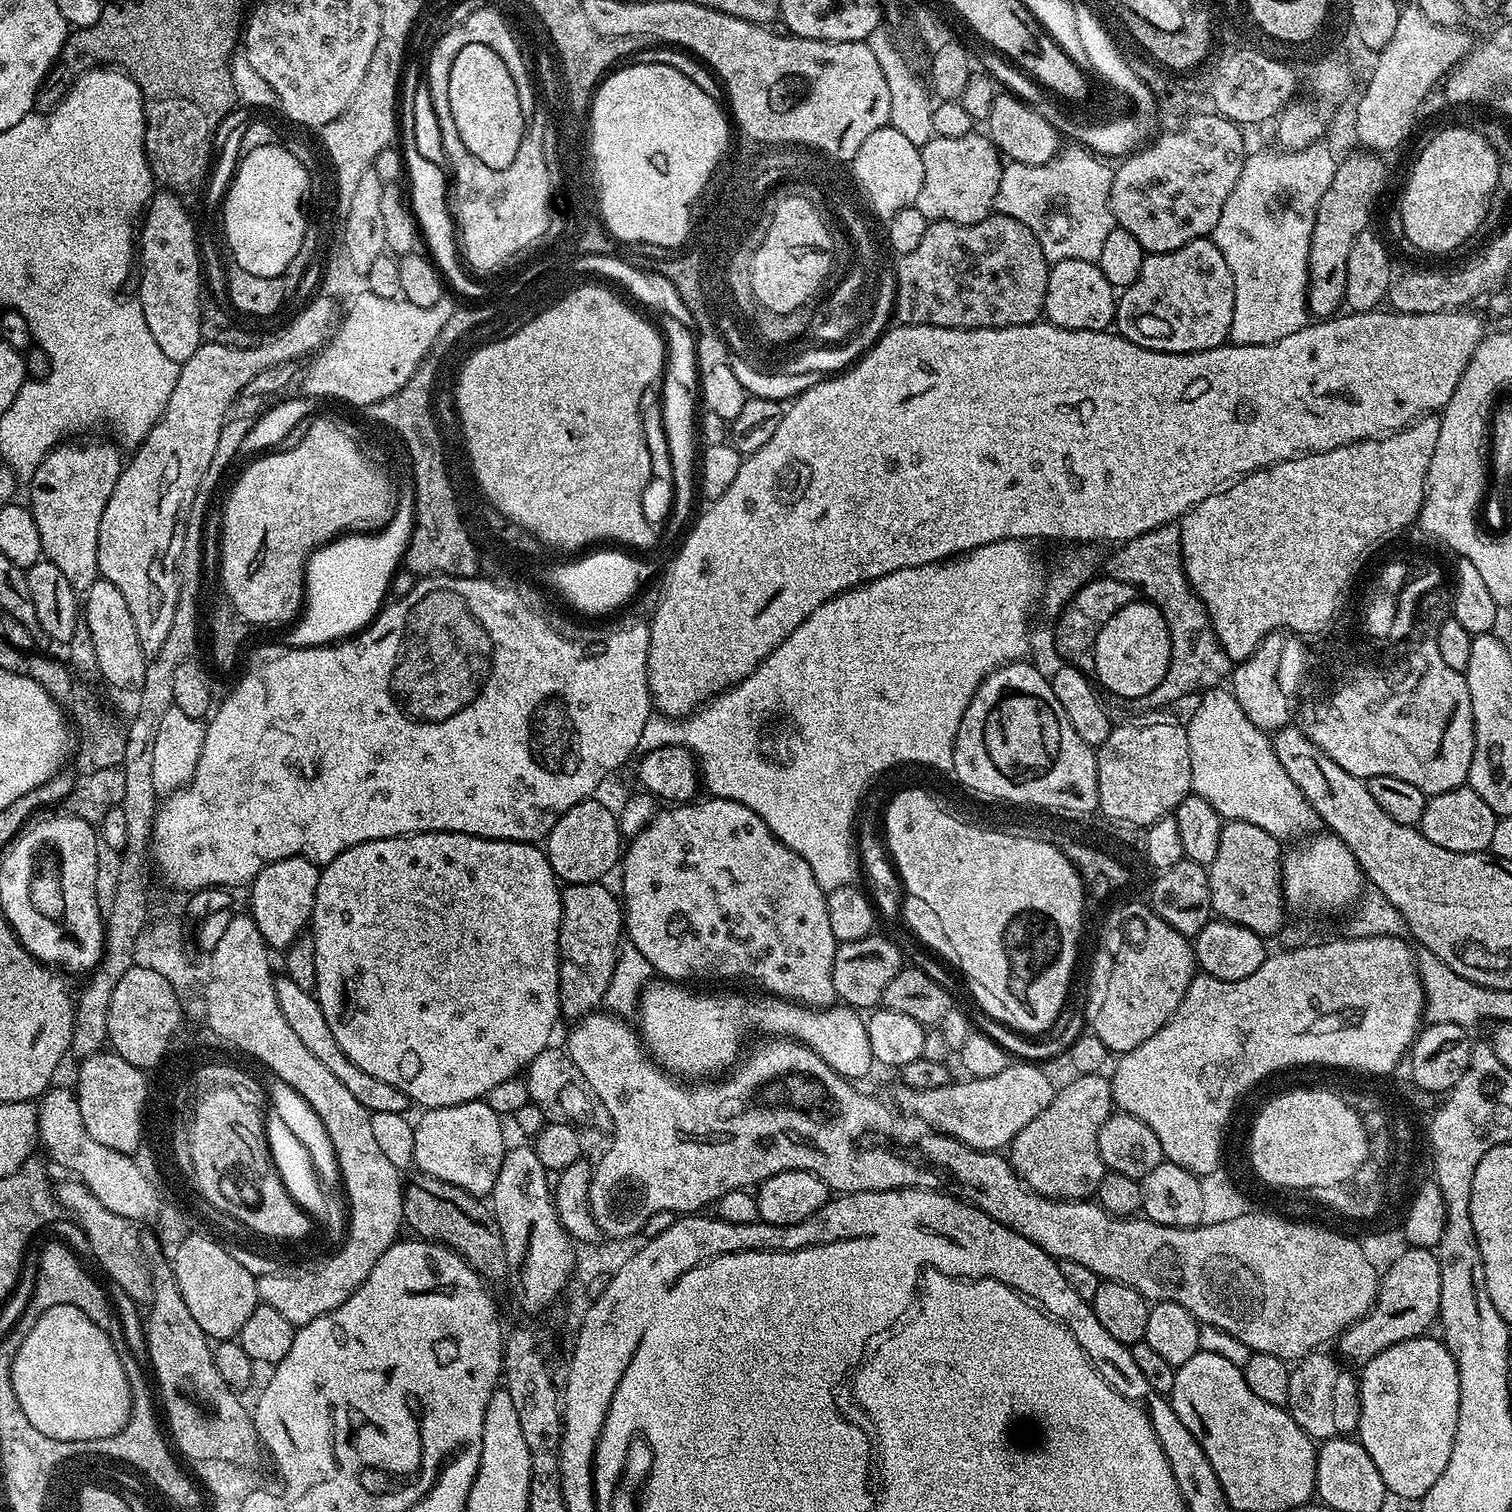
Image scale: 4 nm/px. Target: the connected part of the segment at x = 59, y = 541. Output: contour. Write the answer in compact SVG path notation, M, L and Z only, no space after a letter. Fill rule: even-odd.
M61 442L51 449L44 456L44 460L38 466L38 470L32 476L28 496L30 507L32 509L32 517L38 526L38 538L40 539L40 550L43 559L54 562L54 566L58 566L58 570L62 570L66 582L70 582L70 586L77 594L87 593L90 586L94 586L94 582L101 579L100 571L98 570L98 526L102 526L102 510L106 510L106 502L110 502L110 494L114 494L114 486L120 477L120 469L122 467L122 459L120 460L121 449L115 443L109 444L72 444L76 442Z

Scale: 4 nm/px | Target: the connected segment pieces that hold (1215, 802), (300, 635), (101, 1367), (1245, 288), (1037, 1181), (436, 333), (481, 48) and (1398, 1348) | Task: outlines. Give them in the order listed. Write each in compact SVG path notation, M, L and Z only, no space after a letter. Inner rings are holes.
M1227 687L1207 689L1200 697L1200 705L1192 712L1192 721L1187 721L1186 724L1192 767L1192 792L1206 798L1225 821L1254 822L1254 826L1262 826L1266 834L1275 836L1281 842L1287 841L1287 836L1296 836L1299 832L1311 833L1311 828L1318 824L1316 812L1310 802L1306 802L1302 790L1298 790L1298 786L1290 782L1290 774L1282 770L1272 749L1271 739L1246 718L1242 706L1238 706L1236 697Z
M401 503L385 528L371 534L345 534L325 544L308 559L302 611L291 625L290 640L295 647L314 648L339 642L367 628L376 619L376 613L385 603L384 595L389 595L392 577L401 567L408 536L412 533L413 515L413 505Z
M69 1304L45 1307L20 1344L12 1363L12 1381L30 1426L62 1442L117 1436L132 1413L132 1391L110 1338Z
M1317 142L1299 150L1290 150L1290 162L1249 162L1245 159L1242 166L1242 174L1238 178L1234 190L1230 190L1230 198L1226 198L1226 206L1222 206L1222 214L1218 218L1218 226L1213 230L1210 238L1216 243L1218 250L1222 250L1222 258L1226 258L1226 266L1230 266L1230 274L1234 274L1234 318L1232 319L1232 330L1230 333L1231 343L1273 344L1282 338L1286 338L1286 334L1294 334L1298 330L1302 330L1304 325L1309 323L1308 259L1310 258L1310 238L1314 230L1314 218L1318 210L1318 202L1322 198L1322 194L1326 194L1326 190L1330 190L1330 186L1334 182L1334 174L1338 163L1338 156L1335 156L1326 145L1327 143ZM1242 246L1254 248L1254 254L1244 252Z
M1095 1072L1077 1076L1074 1082L1055 1089L1050 1106L1034 1118L1014 1137L1006 1152L1006 1159L1017 1176L1039 1196L1051 1200L1086 1200L1095 1197L1096 1188L1102 1182L1105 1166L1098 1154L1098 1130L1114 1111L1112 1081L1107 1075Z
M361 291L361 296L348 308L348 317L339 323L338 329L322 350L315 353L312 365L304 376L303 390L309 397L333 396L336 400L345 400L348 404L377 404L390 398L418 370L427 352L432 351L432 344L440 337L442 326L450 322L458 307L457 301L451 300L451 295L445 294L434 306L414 306L414 302L403 298L378 298L378 294Z
M468 45L463 50L450 74L450 114L454 114L454 126L458 126L458 134L466 150L470 150L478 162L486 162L486 166L491 168L505 168L514 162L526 127L526 117L519 108L518 90L505 63L489 45Z
M1425 1334L1413 1340L1398 1342L1386 1350L1382 1350L1382 1354L1375 1356L1369 1364L1363 1365L1361 1372L1364 1373L1361 1374L1360 1372L1358 1376L1360 1399L1359 1442L1366 1450L1366 1454L1370 1454L1374 1466L1378 1466L1378 1474L1382 1474L1385 1489L1391 1495L1393 1492L1394 1495L1401 1496L1404 1500L1413 1500L1413 1502L1423 1500L1424 1495L1430 1490L1430 1486L1434 1486L1434 1482L1438 1482L1438 1474L1442 1474L1442 1470L1446 1470L1446 1462L1450 1462L1450 1450L1454 1446L1454 1434L1458 1430L1458 1366L1454 1362L1452 1351L1443 1339L1431 1340L1430 1337L1431 1335Z

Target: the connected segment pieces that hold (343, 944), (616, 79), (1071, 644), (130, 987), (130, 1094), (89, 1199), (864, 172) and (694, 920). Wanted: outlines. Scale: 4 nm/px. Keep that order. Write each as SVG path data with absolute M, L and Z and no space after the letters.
M416 832L412 836L395 836L362 842L334 858L320 868L320 881L314 898L314 910L310 921L310 934L314 938L314 966L316 967L316 987L314 995L316 1001L322 1006L322 1014L326 1014L326 1022L334 1034L334 1042L338 1042L340 1049L358 1066L358 1070L366 1070L366 1074L374 1074L374 1078L382 1078L382 1082L390 1082L390 1086L398 1086L402 1094L408 1096L413 1105L421 1104L421 1109L429 1108L455 1108L458 1104L465 1104L471 1100L484 1098L500 1082L523 1073L531 1061L540 1054L544 1048L549 1047L552 1031L556 1028L556 1020L561 1019L560 1014L560 919L564 907L560 901L561 885L558 883L554 870L548 861L548 853L543 847L532 842L522 840L487 840L481 836L458 834L457 832Z
M632 63L629 68L616 68L603 77L591 98L590 141L592 163L602 188L600 215L617 241L639 246L653 244L669 250L684 244L688 209L705 195L708 179L717 175L720 159L728 148L730 120L720 106L710 94L698 90L686 74L670 66Z
M1111 576L1093 577L1076 592L1074 598L1065 604L1057 615L1054 628L1054 646L1057 654L1065 665L1078 669L1087 676L1095 675L1096 663L1094 650L1096 649L1098 634L1102 627L1122 608L1137 599L1138 591L1127 580L1114 579Z
M134 966L122 974L122 982L118 982L114 998L110 998L108 1044L112 1050L120 1048L120 1052L133 1065L150 1065L163 1052L168 1033L175 1027L179 1012L178 998L175 997L169 977Z
M101 1050L79 1061L80 1073L76 1076L76 1101L86 1126L86 1134L94 1142L103 1142L110 1150L135 1148L139 1135L141 1101L144 1100L144 1081L141 1075L118 1060L112 1050Z
M66 1178L61 1185L55 1187L56 1200L59 1201L61 1209L70 1212L77 1220L79 1226L86 1234L93 1256L102 1266L103 1270L134 1300L147 1301L151 1297L151 1271L142 1257L140 1246L140 1232L137 1231L135 1221L128 1220L122 1215L114 1214L107 1210L106 1206L94 1197L93 1192L76 1178Z
M891 126L874 130L850 161L850 168L868 199L868 204L881 218L898 214L898 210L915 205L918 190L922 190L922 158L920 149Z
M707 798L701 804L697 802L680 802L675 806L664 806L664 808L655 813L652 819L648 821L648 825L641 830L636 836L631 837L629 846L622 856L622 869L624 868L624 896L622 892L622 911L624 914L624 928L626 929L626 936L630 939L631 947L638 950L638 954L642 954L642 958L646 958L646 962L650 962L653 973L659 974L663 979L673 982L692 982L688 980L724 980L727 976L745 976L748 980L753 980L756 984L761 984L764 987L765 993L781 996L784 1000L793 1000L796 1004L802 1004L806 1008L827 1008L837 1003L838 997L834 990L834 978L832 971L834 970L834 954L836 953L838 942L834 938L834 930L830 930L830 914L828 913L828 897L824 889L818 886L818 882L814 878L814 870L810 870L810 866L806 862L806 858L802 858L794 850L790 850L790 846L786 846L778 839L770 830L770 826L766 826L764 819L758 815L754 810L750 810L750 806L742 806L733 800L721 800L719 798Z

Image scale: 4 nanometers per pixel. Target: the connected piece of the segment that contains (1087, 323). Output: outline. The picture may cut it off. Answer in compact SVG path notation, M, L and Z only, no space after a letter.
M1057 260L1048 269L1044 316L1047 323L1070 330L1102 332L1111 329L1118 296L1099 263L1091 260Z

